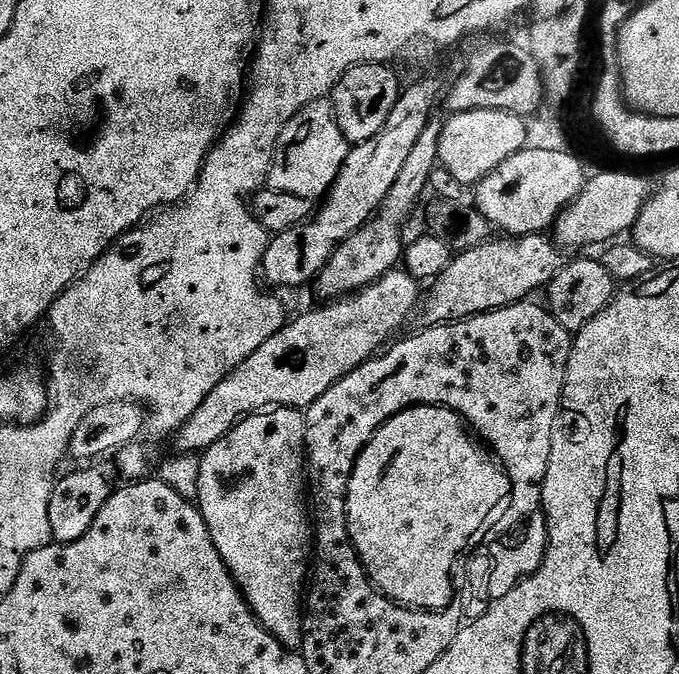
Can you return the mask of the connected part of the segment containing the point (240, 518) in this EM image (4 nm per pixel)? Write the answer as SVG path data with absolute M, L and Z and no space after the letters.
M296 408L269 409L263 413L243 418L226 435L219 439L214 446L207 448L199 457L200 473L198 474L198 494L195 503L198 505L202 518L210 530L210 538L222 558L222 562L232 572L236 585L244 595L244 601L252 608L256 620L271 634L285 649L296 650L304 643L304 621L302 619L302 597L306 592L306 581L310 576L310 549L314 544L314 532L310 527L310 516L304 513L306 504L306 446L305 446L305 415Z

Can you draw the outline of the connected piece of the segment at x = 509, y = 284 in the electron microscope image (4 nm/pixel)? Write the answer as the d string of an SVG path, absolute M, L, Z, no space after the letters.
M551 235L500 239L504 240L493 238L474 250L453 255L450 266L431 281L432 293L427 293L422 304L425 325L451 324L527 301L531 292L547 289L566 263L565 253Z

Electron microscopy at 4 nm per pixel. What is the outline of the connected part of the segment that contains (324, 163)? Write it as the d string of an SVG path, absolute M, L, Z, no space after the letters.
M331 99L310 102L288 123L286 130L282 130L267 187L282 194L294 194L303 200L327 197L349 151L349 142L338 126Z

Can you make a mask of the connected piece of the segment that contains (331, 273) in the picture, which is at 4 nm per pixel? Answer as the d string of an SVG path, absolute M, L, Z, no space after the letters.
M433 118L428 123L426 130L422 130L418 137L412 153L406 157L406 163L398 173L394 186L390 186L390 194L386 194L380 211L334 250L334 254L314 281L314 289L316 288L318 295L325 296L325 301L331 302L354 292L361 292L363 288L377 284L387 272L393 271L401 263L406 247L404 223L411 218L420 195L429 191L428 179L438 167L438 142L442 138L443 129L443 119Z

